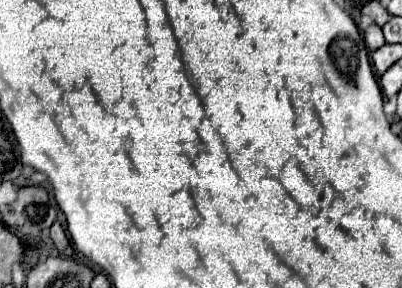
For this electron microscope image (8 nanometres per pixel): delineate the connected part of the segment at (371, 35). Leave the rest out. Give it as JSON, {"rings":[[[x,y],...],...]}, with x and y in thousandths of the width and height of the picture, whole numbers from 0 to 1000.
{"rings":[[[925,83],[910,111],[905,111],[905,146],[910,146],[910,167],[915,174],[940,174],[950,153],[955,153],[955,118],[950,118],[950,97]]]}

